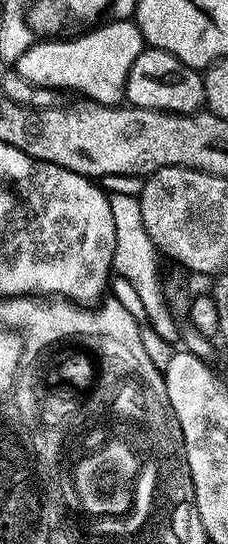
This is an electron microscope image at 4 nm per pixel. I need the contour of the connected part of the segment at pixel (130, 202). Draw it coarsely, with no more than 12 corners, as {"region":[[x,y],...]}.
{"region":[[137,197],[110,198],[113,271],[133,288],[153,332],[182,332],[168,306]]}

